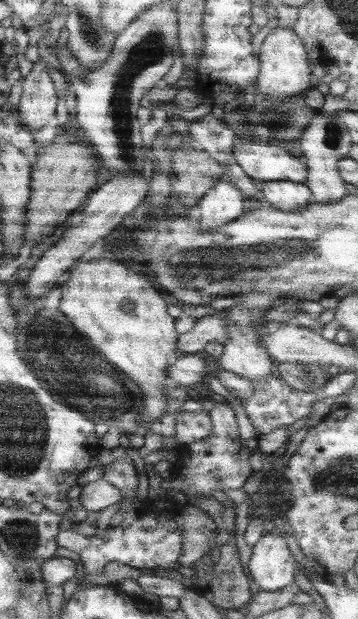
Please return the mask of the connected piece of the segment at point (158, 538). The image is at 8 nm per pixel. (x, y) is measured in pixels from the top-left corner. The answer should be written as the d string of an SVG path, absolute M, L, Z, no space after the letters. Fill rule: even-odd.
M149 512L145 518L140 516L137 520L122 522L119 527L111 527L102 537L84 537L74 529L74 526L64 526L56 536L56 541L61 549L71 550L74 556L78 556L79 567L84 568L89 575L100 573L108 562L118 562L139 569L177 569L180 567L177 560L183 548L183 532L173 519L175 514L171 516L172 518L167 518L165 522L159 522L154 514Z

